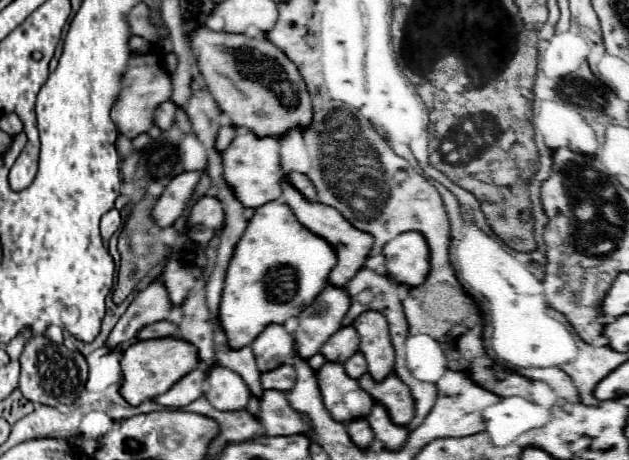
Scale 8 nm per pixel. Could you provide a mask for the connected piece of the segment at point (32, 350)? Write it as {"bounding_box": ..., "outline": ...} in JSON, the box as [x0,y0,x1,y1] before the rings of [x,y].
{"bounding_box":[19,335,87,405],"outline":[[[35,335],[29,339],[23,347],[23,353],[19,357],[21,363],[21,377],[19,377],[19,389],[25,399],[43,403],[43,405],[59,405],[59,403],[71,403],[85,387],[87,383],[87,361],[79,351],[69,351],[65,345],[53,343],[45,335]]]}

